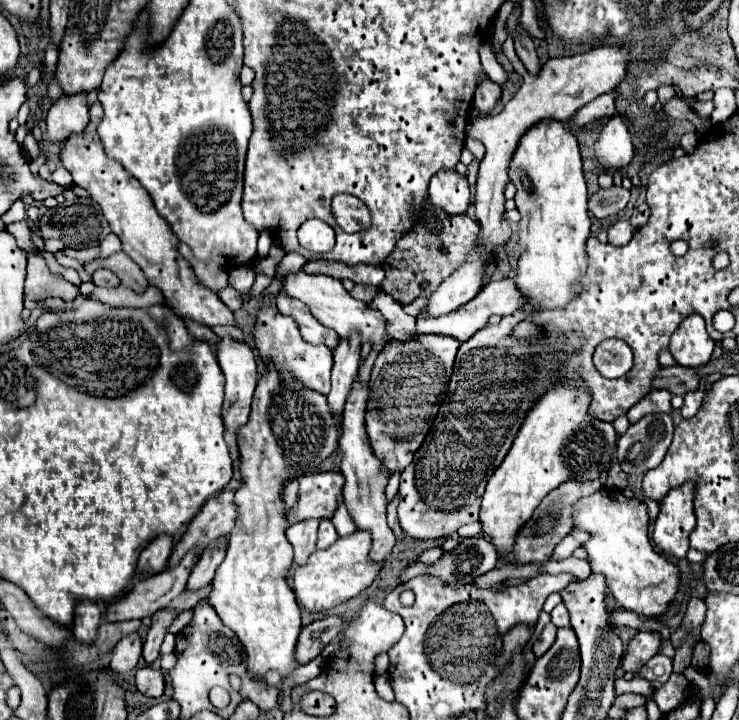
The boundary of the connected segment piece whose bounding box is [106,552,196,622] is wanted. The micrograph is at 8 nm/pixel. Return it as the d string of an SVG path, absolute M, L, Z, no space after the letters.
M192 552L176 568L166 570L166 572L160 572L160 574L154 574L152 578L136 580L132 584L132 588L126 592L124 598L118 598L116 602L112 602L112 606L106 608L106 620L108 622L124 622L124 620L134 620L134 618L144 618L144 616L150 616L150 614L158 612L160 608L168 606L180 592L184 592L194 562L196 562L196 556Z

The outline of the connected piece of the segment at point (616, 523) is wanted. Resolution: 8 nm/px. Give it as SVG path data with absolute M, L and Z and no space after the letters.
M602 490L578 500L574 510L574 526L592 534L586 542L590 566L606 576L616 602L630 612L646 618L664 616L674 600L680 584L680 570L662 554L654 552L648 538L648 506L636 498L628 500L620 490Z

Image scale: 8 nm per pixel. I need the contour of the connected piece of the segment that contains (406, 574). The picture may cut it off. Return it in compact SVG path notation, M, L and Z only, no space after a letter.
M412 562L412 564L408 564L408 566L406 566L406 570L400 574L400 582L404 584L404 582L408 582L408 580L412 580L412 578L420 576L420 574L426 574L426 570L428 570L428 564Z

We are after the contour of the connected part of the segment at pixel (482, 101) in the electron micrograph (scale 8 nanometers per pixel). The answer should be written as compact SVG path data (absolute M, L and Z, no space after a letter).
M482 78L478 82L474 106L480 110L480 116L486 116L486 112L490 112L496 106L496 102L500 100L500 92L500 86L496 86L490 78Z

